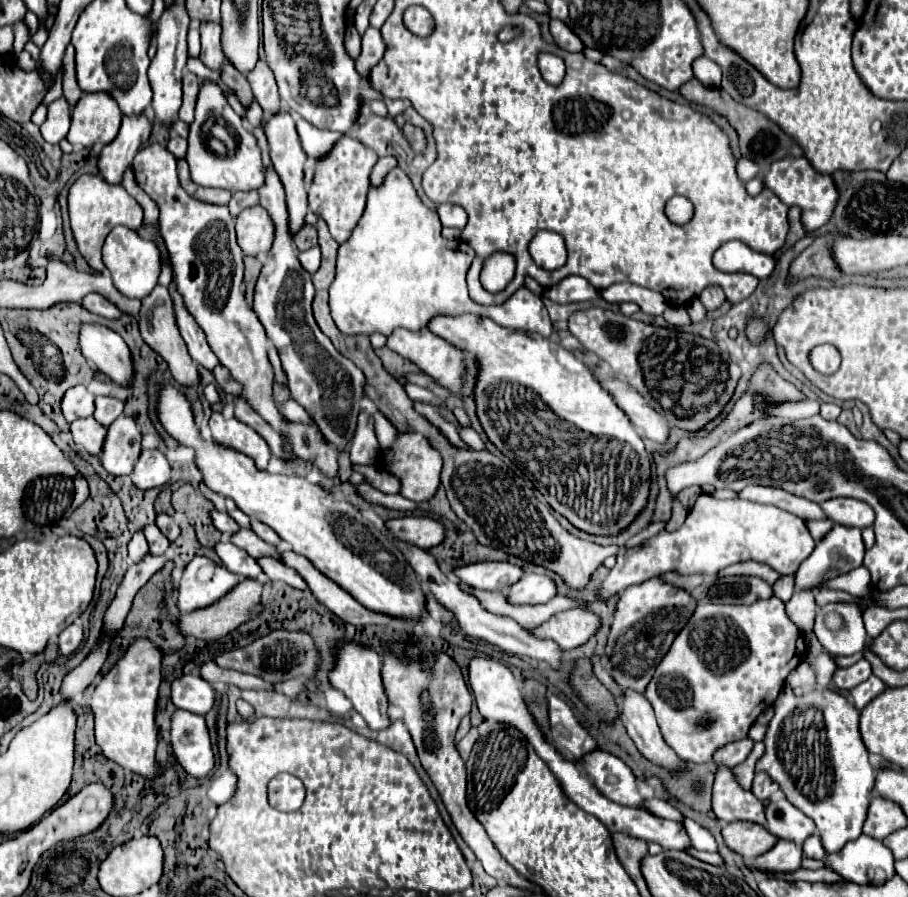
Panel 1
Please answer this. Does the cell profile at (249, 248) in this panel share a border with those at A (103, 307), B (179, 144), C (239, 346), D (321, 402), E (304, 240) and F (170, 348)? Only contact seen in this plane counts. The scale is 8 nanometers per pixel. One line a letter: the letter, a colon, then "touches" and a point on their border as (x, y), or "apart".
A: apart
B: apart
C: touches (236, 239)
D: touches (273, 227)
E: apart
F: apart

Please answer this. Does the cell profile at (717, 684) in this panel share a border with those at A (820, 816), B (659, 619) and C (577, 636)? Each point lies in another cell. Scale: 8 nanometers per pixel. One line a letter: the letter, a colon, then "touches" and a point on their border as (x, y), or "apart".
A: touches (778, 695)
B: touches (670, 647)
C: apart

